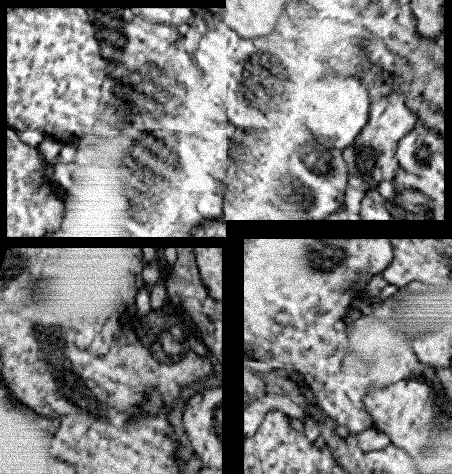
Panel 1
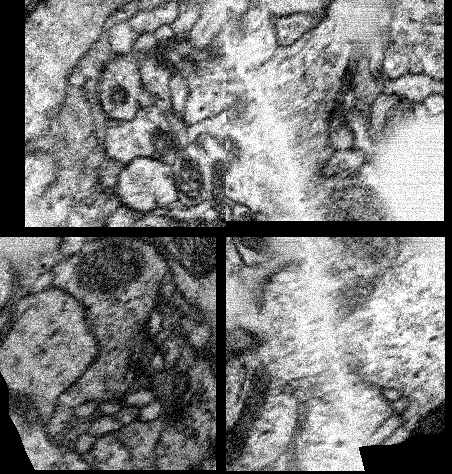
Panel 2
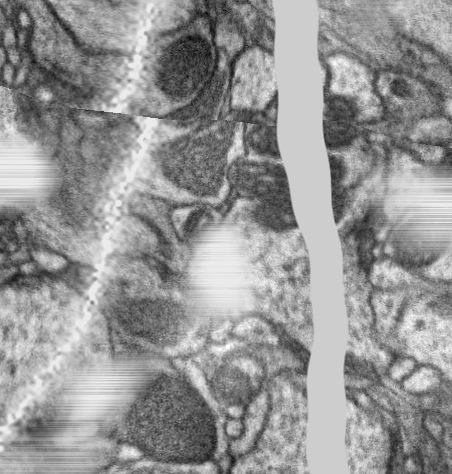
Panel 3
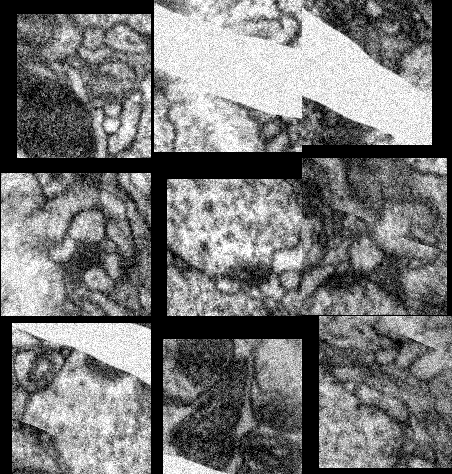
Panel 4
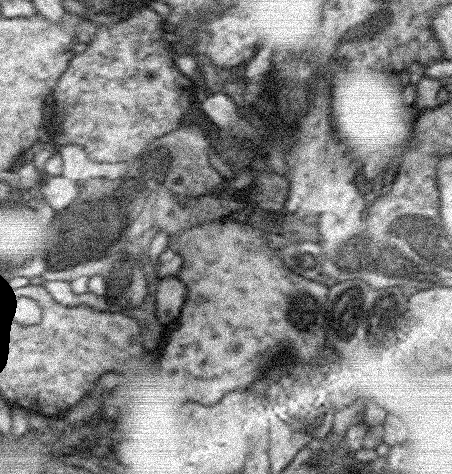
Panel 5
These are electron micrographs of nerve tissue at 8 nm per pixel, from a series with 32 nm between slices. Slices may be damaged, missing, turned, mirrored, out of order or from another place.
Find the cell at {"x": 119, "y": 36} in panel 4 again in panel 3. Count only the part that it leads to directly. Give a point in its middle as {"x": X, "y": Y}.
{"x": 255, "y": 328}

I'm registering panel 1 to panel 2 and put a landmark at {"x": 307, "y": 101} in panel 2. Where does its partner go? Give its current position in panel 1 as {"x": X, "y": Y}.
{"x": 274, "y": 343}

